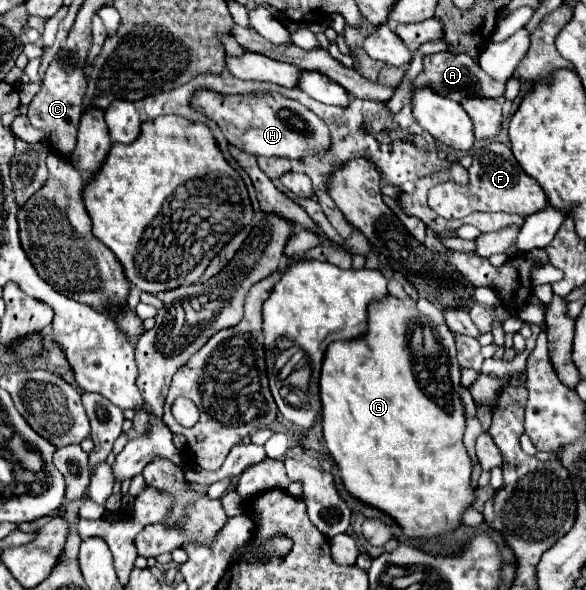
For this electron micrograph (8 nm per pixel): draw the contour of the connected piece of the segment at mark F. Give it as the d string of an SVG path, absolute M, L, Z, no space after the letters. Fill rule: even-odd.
M495 140L475 150L473 164L469 168L469 186L455 186L449 182L439 184L429 192L429 206L445 220L459 220L469 212L477 212L477 210L529 216L533 212L539 212L543 206L547 206L547 196L543 188L537 184L537 180L533 180L523 172L511 148Z

